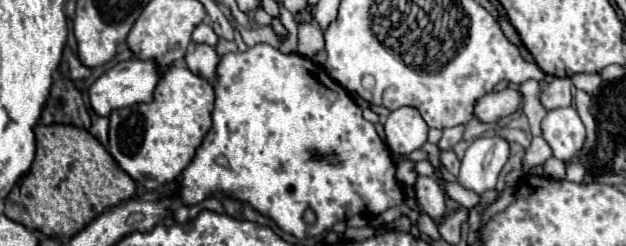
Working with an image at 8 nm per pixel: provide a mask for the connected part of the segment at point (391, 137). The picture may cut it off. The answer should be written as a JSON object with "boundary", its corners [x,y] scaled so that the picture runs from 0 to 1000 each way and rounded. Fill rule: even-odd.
{"boundary":[[[655,431],[626,447],[613,496],[617,577],[636,626],[655,626],[681,577],[684,512],[671,455]]]}

